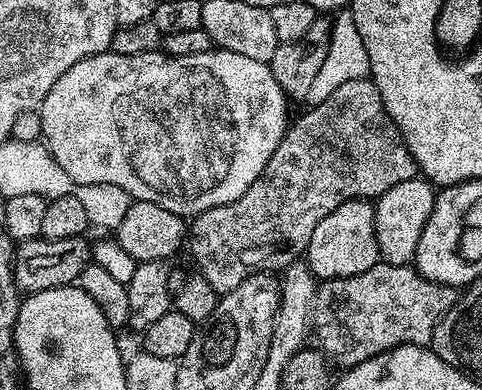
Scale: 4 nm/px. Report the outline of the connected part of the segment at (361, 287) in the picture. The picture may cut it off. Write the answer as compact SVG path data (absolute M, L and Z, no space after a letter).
M379 262L364 270L364 274L319 283L318 292L314 295L314 308L310 312L312 336L318 339L317 347L331 361L339 360L342 366L353 366L368 358L376 358L401 344L429 345L442 315L453 306L455 299L455 289L424 278L410 264Z

